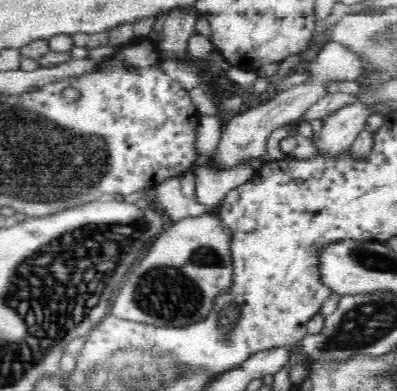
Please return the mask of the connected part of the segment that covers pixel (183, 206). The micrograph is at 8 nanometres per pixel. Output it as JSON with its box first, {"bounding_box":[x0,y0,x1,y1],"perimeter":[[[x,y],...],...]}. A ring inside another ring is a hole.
{"bounding_box":[155,177,213,222],"perimeter":[[[178,177],[162,181],[155,185],[156,201],[168,221],[177,222],[185,218],[199,217],[203,214],[213,213],[213,209],[197,200],[189,199],[183,195]]]}

